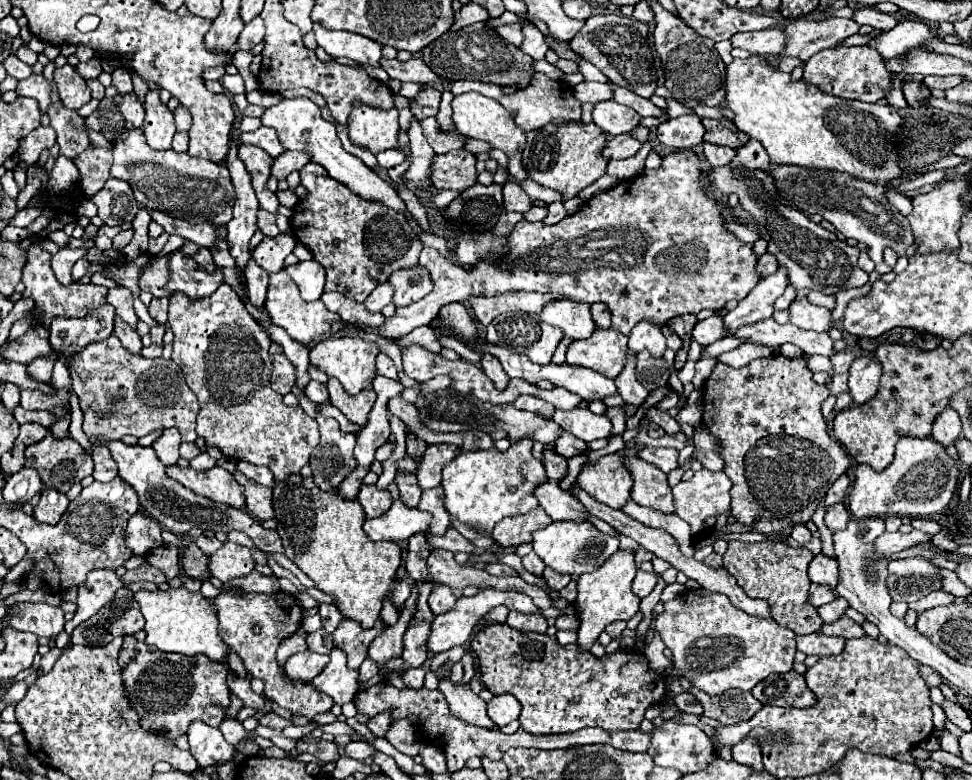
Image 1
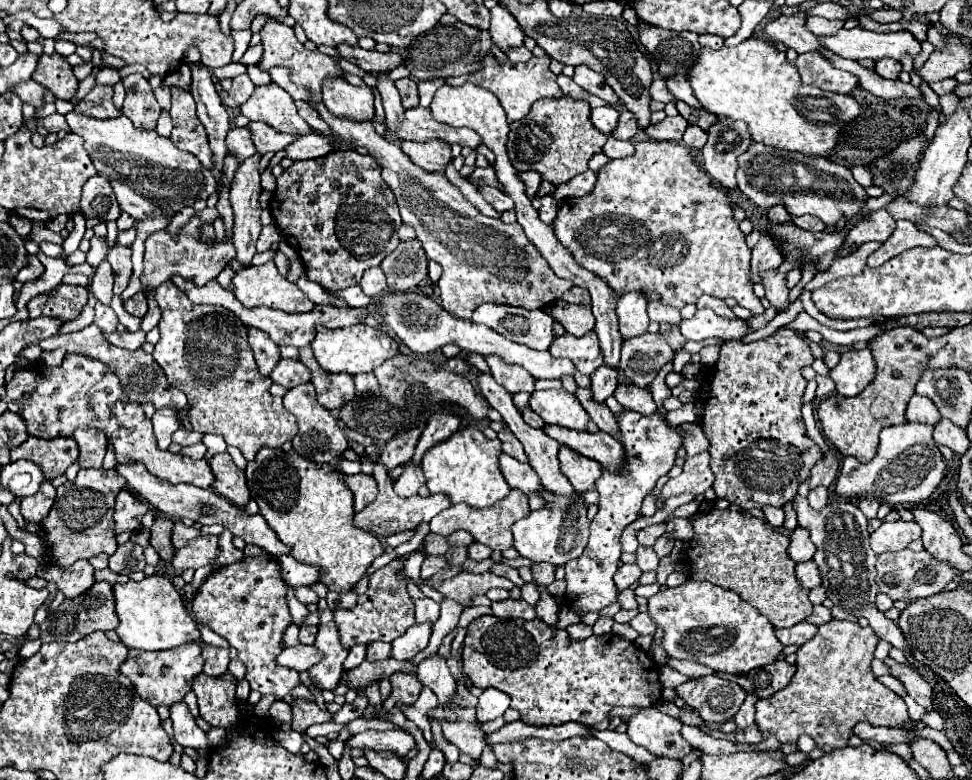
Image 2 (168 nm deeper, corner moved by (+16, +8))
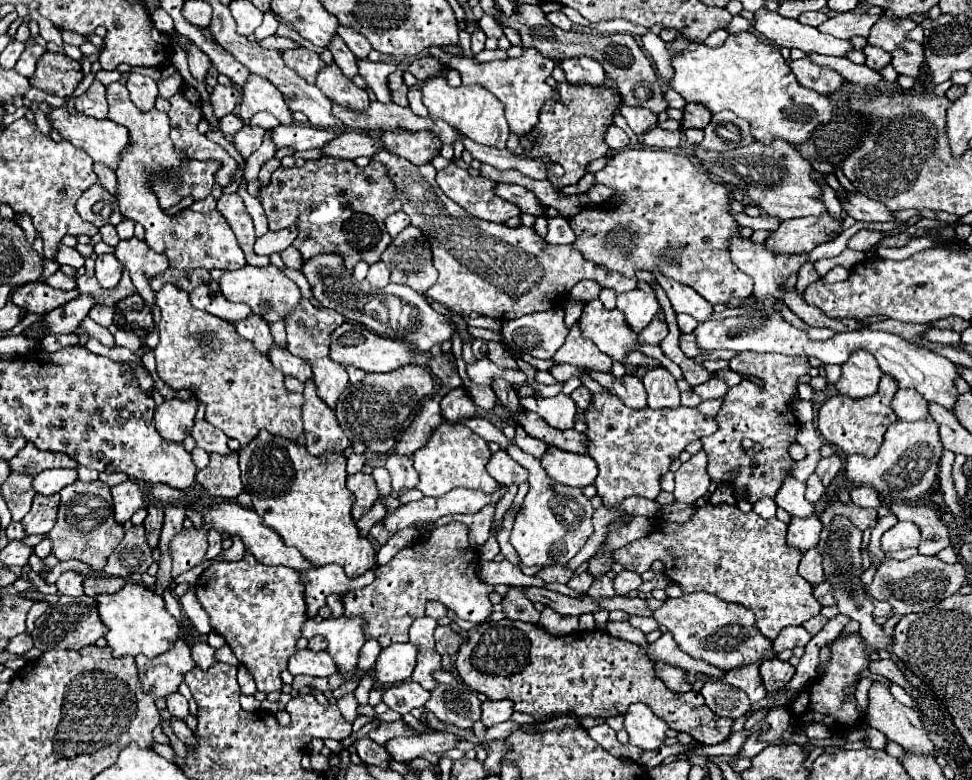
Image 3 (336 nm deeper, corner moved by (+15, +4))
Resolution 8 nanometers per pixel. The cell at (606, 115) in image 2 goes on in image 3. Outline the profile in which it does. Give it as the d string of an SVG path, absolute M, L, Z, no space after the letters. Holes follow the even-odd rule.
M611 126L607 130L605 140L607 140L609 148L613 148L613 150L623 150L623 148L629 146L629 136L621 128L617 128L617 126Z

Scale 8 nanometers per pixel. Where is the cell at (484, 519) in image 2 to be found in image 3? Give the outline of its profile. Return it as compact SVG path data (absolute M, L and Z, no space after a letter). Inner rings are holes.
M449 522L399 550L385 566L377 566L375 580L361 590L349 592L343 604L345 616L363 616L367 620L365 636L377 638L387 648L393 642L405 642L409 638L409 626L415 618L425 616L425 604L429 600L445 604L459 618L473 624L485 622L493 612L493 604L489 602L491 592L493 586L477 578L477 552L467 544L467 526Z

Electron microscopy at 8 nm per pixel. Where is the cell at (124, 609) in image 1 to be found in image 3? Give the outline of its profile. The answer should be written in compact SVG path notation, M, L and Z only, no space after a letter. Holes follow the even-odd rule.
M59 596L57 604L47 608L35 620L35 630L31 632L31 636L33 636L35 648L45 652L45 650L81 650L89 644L95 644L105 632L107 632L107 628L101 626L95 598L91 598L91 596L79 596L79 598Z

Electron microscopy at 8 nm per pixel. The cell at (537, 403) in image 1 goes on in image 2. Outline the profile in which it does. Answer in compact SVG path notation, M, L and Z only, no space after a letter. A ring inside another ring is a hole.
M488 356L486 362L488 362L490 372L494 374L496 382L500 386L504 386L510 394L516 394L516 392L528 392L528 394L532 394L534 392L534 378L522 366L504 364L496 356Z

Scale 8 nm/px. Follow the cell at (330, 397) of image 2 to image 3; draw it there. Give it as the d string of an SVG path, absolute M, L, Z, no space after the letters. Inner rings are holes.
M301 298L301 306L297 306L297 310L293 310L293 314L289 314L289 318L285 318L287 350L311 364L311 368L313 368L313 380L317 384L317 394L319 394L319 398L329 408L335 406L335 402L339 400L341 392L345 390L345 386L349 382L345 368L329 358L329 346L331 346L329 338L331 338L331 332L337 326L341 326L343 322L345 322L345 318L341 314L337 314L335 310L313 306L307 298Z

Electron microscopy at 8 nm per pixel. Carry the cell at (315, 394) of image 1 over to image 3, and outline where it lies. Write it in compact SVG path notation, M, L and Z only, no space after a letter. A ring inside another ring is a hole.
M273 344L269 348L269 360L273 362L275 368L279 368L283 374L293 374L295 378L299 378L301 382L311 378L311 366L305 364L305 360L289 354L285 348L279 348L277 344Z

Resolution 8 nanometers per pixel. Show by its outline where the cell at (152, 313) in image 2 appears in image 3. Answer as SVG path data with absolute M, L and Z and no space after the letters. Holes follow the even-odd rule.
M135 236L131 240L121 240L115 246L115 256L127 268L131 282L137 288L137 294L151 306L155 302L155 292L149 288L147 276L155 276L167 270L167 258L163 254L153 252L143 240Z

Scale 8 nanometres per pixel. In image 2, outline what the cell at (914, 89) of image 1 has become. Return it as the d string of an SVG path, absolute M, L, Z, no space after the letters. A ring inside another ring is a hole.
M882 58L876 62L876 74L882 78L898 78L902 72L902 64L892 60L892 58Z

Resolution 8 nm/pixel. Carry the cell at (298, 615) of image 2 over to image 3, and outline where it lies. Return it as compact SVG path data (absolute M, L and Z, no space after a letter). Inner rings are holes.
M339 616L339 618L329 618L323 620L319 626L313 618L309 618L303 624L303 637L313 638L321 635L327 642L329 648L327 652L335 660L337 668L341 674L355 670L359 650L365 644L365 620L363 618L349 618L349 616Z

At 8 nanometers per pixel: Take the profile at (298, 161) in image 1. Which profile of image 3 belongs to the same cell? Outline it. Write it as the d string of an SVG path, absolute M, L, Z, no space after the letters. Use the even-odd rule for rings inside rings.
M347 130L341 136L337 136L333 142L329 142L323 148L323 152L325 152L325 156L355 160L357 156L373 158L373 154L377 154L377 150L381 150L381 148L383 148L381 140L375 140L375 138L367 136L365 132Z

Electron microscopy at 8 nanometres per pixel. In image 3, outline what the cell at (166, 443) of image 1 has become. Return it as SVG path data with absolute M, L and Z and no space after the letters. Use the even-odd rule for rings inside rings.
M191 396L187 400L165 400L155 410L155 428L157 432L171 442L183 442L193 428L195 414L197 414L199 400L197 396Z

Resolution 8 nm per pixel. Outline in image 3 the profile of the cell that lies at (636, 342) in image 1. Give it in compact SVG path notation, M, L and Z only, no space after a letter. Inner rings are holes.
M637 288L637 290L629 290L629 294L619 294L617 308L625 314L625 320L631 326L631 330L641 332L659 312L659 302L653 292L645 292Z

